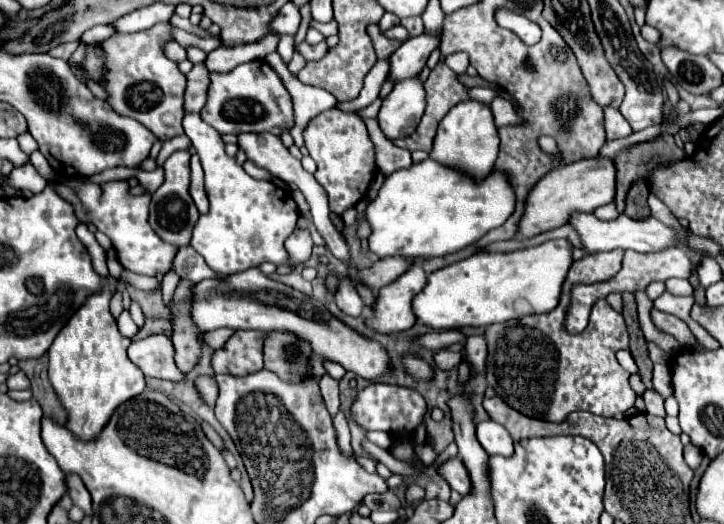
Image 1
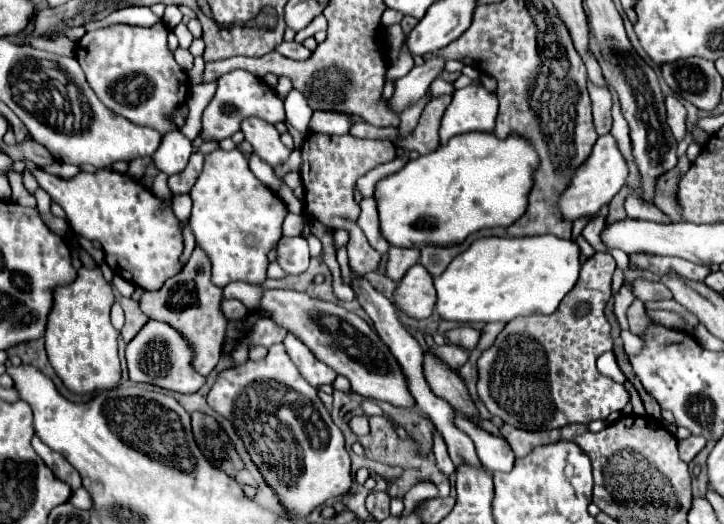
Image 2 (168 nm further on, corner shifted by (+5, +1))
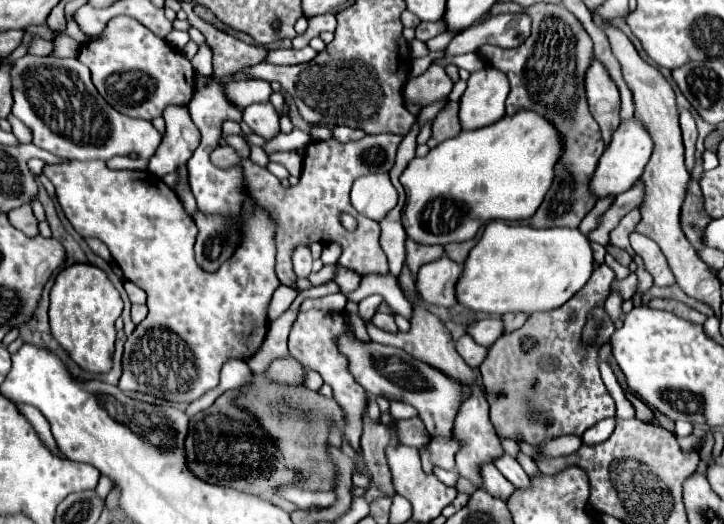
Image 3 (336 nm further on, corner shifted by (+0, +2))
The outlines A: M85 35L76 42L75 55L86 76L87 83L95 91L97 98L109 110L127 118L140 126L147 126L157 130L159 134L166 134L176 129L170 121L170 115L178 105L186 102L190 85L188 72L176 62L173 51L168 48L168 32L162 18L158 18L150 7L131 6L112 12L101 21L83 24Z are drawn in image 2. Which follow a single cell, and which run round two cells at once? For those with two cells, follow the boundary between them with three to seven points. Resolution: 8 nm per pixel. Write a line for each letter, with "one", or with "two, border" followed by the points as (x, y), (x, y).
A: two, border (161, 21), (148, 26), (110, 23), (86, 31)

